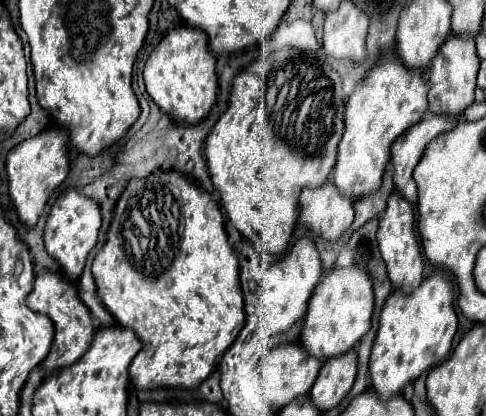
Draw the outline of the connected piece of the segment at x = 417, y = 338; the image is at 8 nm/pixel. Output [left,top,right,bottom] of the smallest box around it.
[370,274,456,400]

